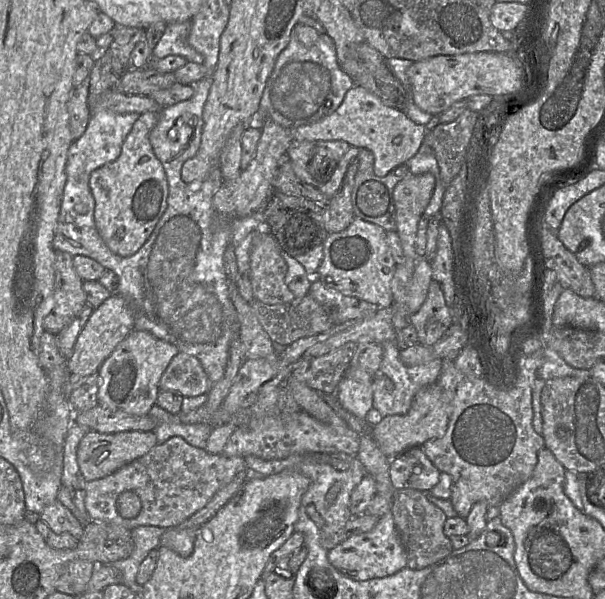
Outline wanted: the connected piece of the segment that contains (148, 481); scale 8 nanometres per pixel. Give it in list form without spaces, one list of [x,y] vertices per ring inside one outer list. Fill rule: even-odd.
[[[174,437],[114,473],[86,483],[85,506],[92,521],[104,521],[129,530],[139,526],[176,527],[202,509],[234,478],[246,472],[243,457],[213,455]]]

